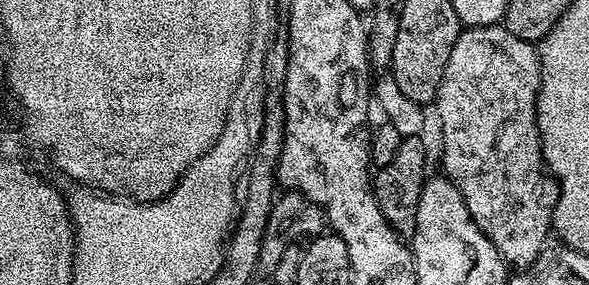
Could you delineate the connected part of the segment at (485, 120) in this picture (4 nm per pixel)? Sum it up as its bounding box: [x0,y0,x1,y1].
[435,25,557,268]

